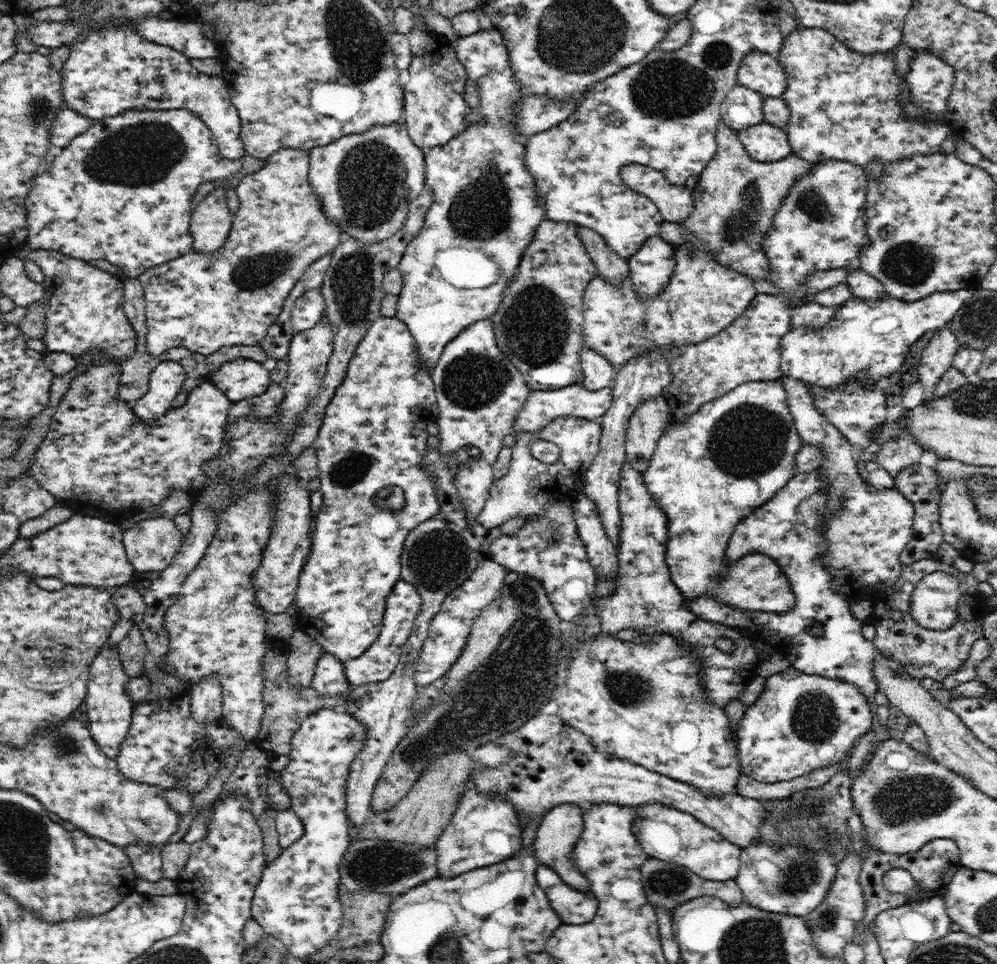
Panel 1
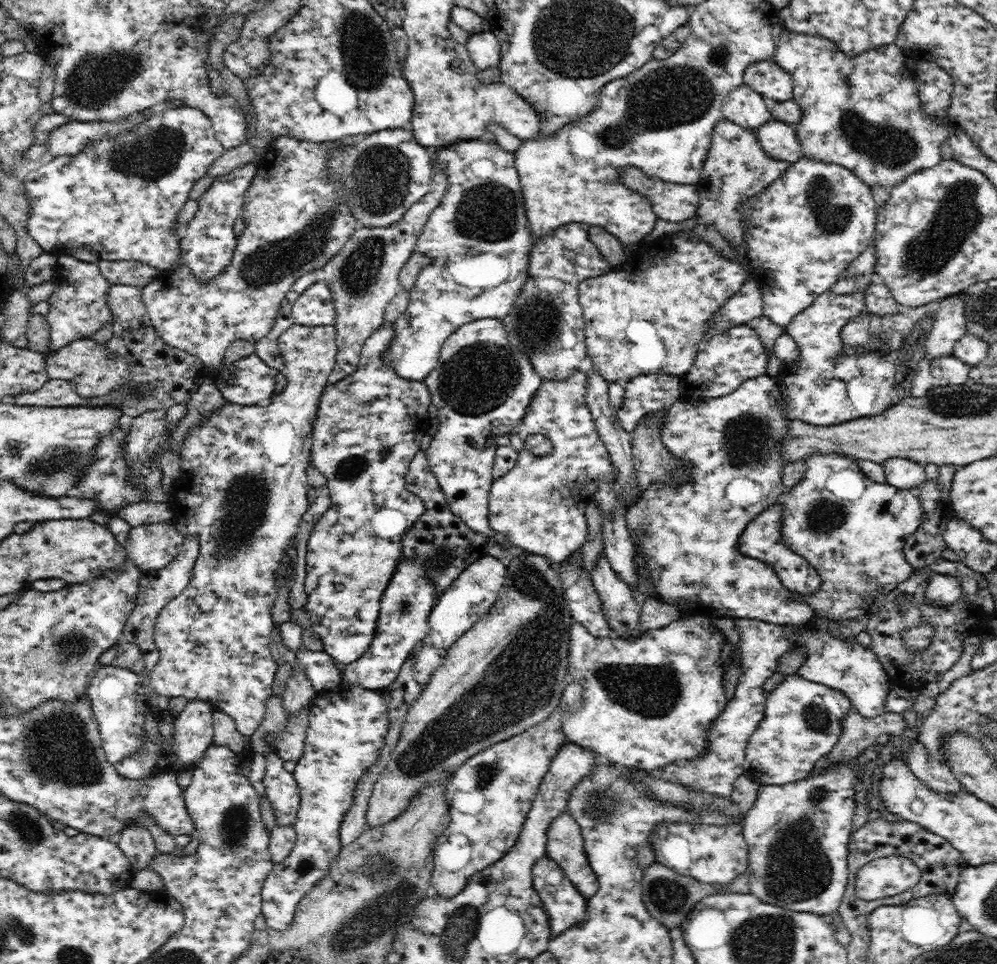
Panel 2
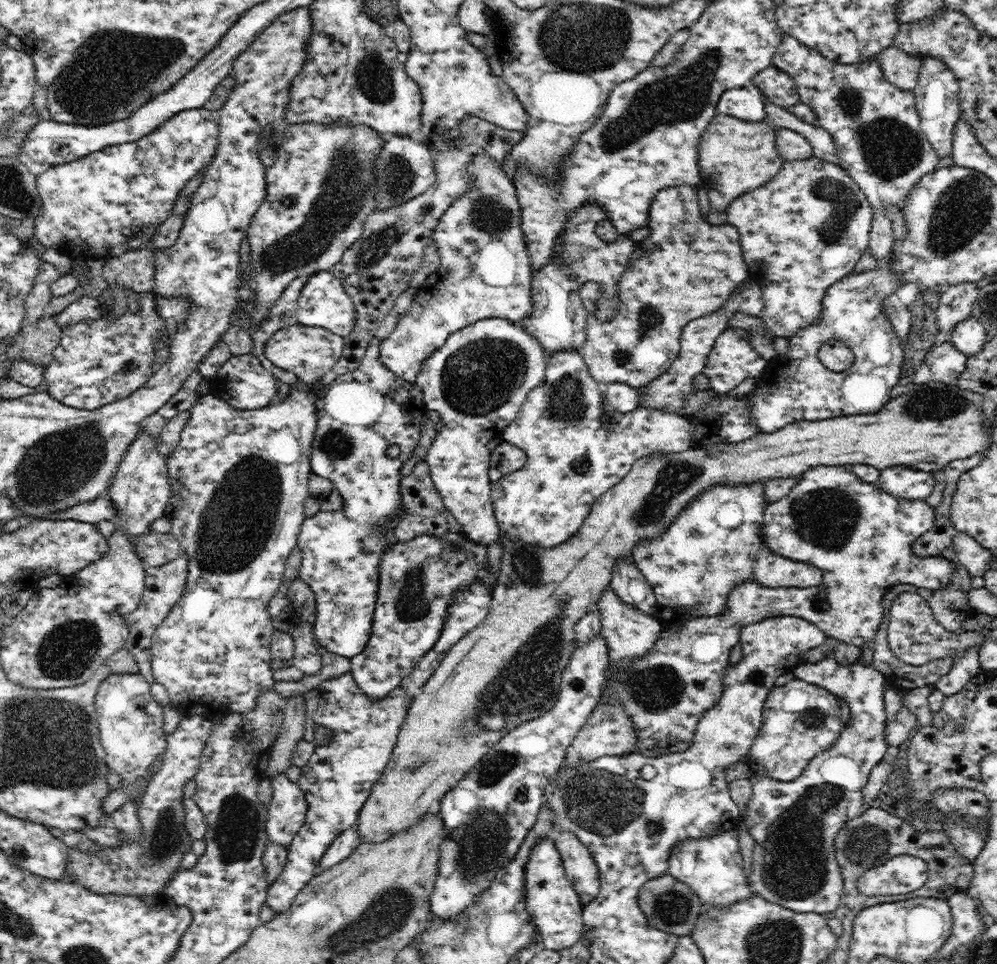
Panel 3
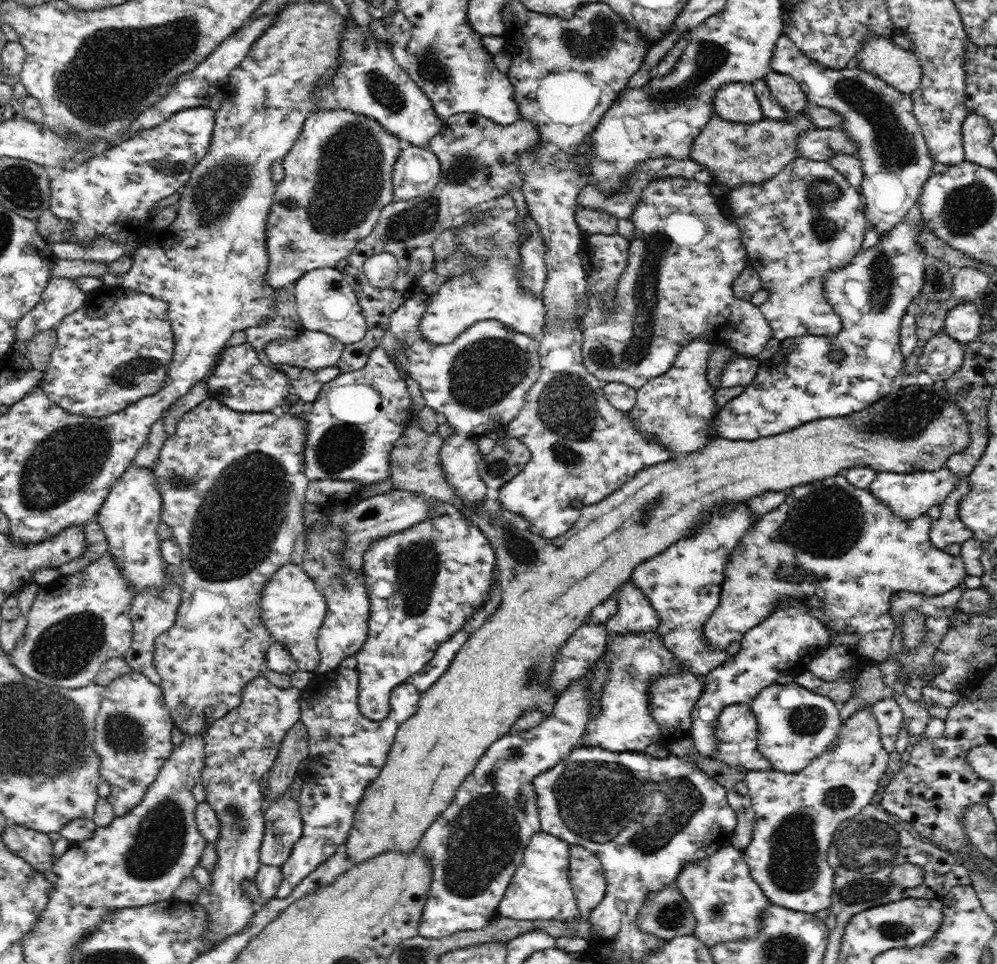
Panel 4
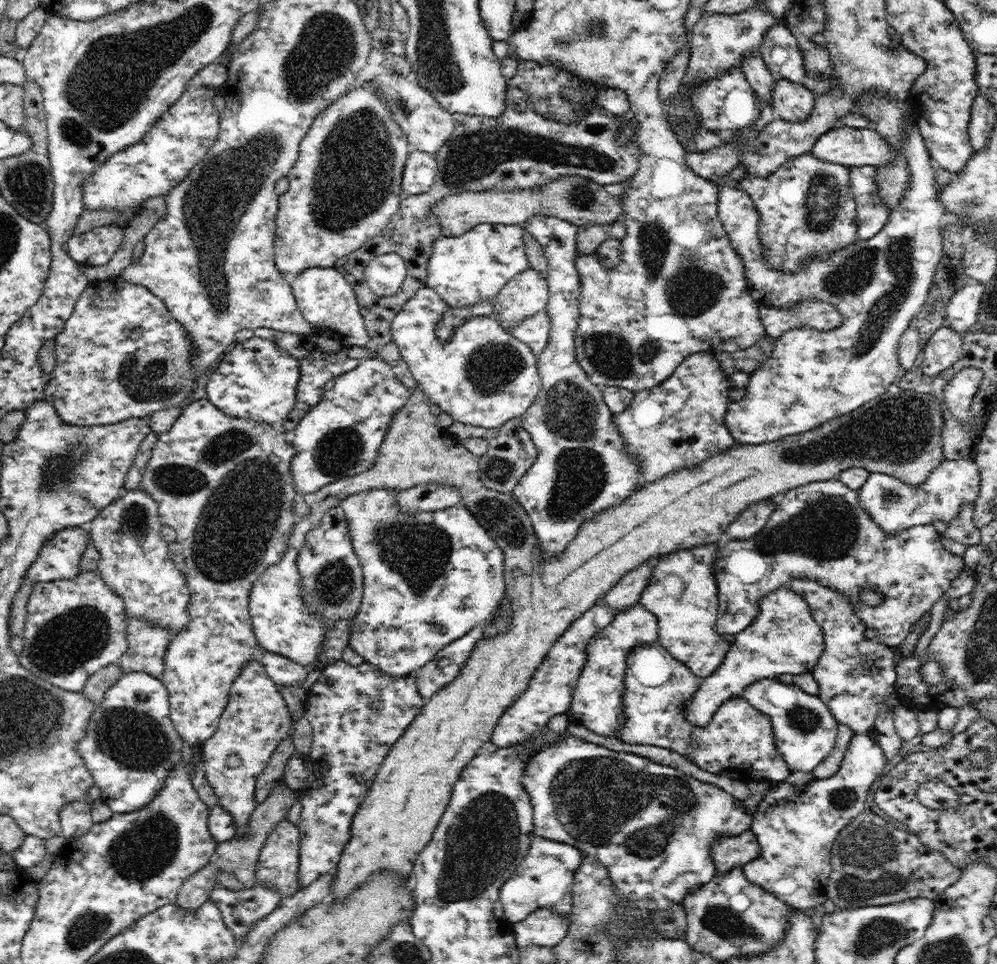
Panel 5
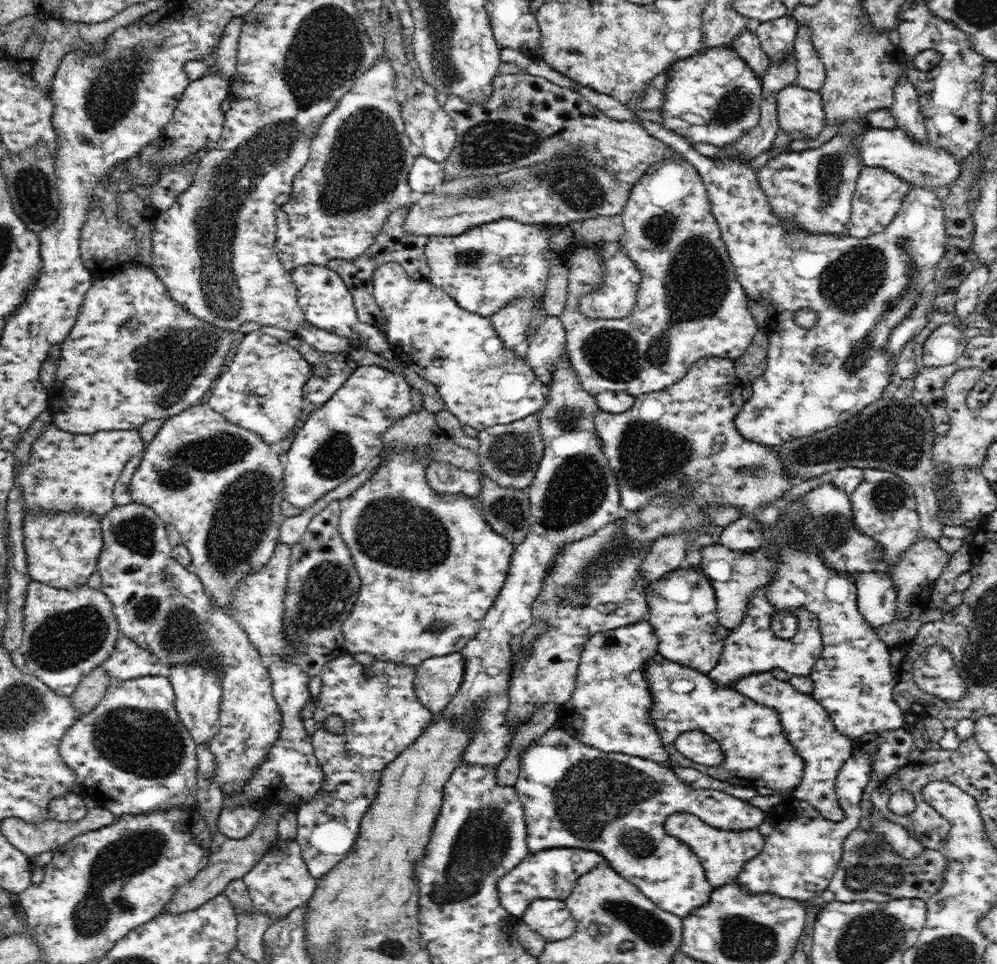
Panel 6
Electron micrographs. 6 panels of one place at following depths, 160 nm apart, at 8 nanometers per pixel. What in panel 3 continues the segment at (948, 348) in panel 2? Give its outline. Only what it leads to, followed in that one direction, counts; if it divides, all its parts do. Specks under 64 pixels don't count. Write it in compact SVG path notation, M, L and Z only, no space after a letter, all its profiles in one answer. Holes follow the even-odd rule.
M962 282L951 286L941 294L936 317L940 332L941 330L949 332L947 338L950 338L956 324L970 318L976 296L978 296L978 286L974 282Z

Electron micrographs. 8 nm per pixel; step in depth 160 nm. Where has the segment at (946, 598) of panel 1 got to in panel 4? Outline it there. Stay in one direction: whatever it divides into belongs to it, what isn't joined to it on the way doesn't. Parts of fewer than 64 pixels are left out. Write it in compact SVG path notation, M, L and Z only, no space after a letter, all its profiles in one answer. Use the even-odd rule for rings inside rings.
M844 473L808 484L798 484L788 490L786 495L786 501L782 501L776 510L756 520L730 554L730 560L725 566L720 604L706 620L702 630L702 639L712 649L726 651L731 642L740 641L745 632L770 616L784 600L796 600L804 603L808 613L822 621L828 630L858 634L859 643L855 646L860 656L881 664L890 656L890 640L894 634L890 596L902 590L940 596L956 588L967 576L960 555L954 556L932 545L929 534L933 520L928 514L922 514L913 521L902 520L869 489L856 488L850 484ZM784 564L791 568L801 568L807 577L800 582L780 579L778 568ZM813 596L822 599L822 608L816 610L809 605L809 598ZM683 664L669 674L652 678L650 688L648 688L648 709L650 709L650 715L654 717L654 721L660 725L662 745L668 747L677 740L690 737L694 705L702 695L704 687L705 676L692 674Z

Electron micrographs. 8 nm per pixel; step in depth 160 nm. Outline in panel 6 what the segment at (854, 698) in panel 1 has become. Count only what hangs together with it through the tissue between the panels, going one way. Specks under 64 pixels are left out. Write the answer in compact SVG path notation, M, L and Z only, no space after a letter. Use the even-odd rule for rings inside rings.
M771 672L743 676L733 684L733 687L754 702L774 708L780 713L782 730L794 745L794 751L805 761L801 784L792 795L794 799L802 800L810 807L814 807L824 819L836 823L844 820L844 811L835 792L835 783L842 766L851 758L855 740L838 732L826 709L818 704L810 693L798 692L790 681L776 679Z

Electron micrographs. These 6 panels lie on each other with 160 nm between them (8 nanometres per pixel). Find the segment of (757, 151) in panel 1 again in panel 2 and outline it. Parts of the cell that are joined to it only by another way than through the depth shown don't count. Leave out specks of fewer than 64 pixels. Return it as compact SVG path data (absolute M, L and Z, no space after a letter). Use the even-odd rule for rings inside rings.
M771 118L762 126L758 126L754 133L762 145L762 150L769 157L790 164L798 162L798 159L804 157L794 127L784 121Z

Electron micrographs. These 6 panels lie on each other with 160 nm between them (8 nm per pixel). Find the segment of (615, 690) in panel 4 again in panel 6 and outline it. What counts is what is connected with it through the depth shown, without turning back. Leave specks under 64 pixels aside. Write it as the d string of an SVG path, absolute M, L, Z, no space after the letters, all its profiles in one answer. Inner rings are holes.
M659 652L644 666L644 677L652 693L650 723L656 727L669 758L678 762L679 766L745 788L793 791L801 784L805 761L794 751L794 745L782 730L780 713L776 709L754 702L733 686L722 687L706 673L672 662ZM690 730L706 732L720 743L724 752L724 762L720 767L706 768L678 752L676 738Z

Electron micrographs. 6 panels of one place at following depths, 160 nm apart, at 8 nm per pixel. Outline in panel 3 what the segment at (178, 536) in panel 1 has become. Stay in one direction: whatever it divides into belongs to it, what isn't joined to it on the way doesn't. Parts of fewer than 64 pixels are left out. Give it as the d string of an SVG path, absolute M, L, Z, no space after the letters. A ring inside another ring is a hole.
M150 530L136 538L134 548L139 558L150 567L159 567L171 560L179 558L184 550L179 540L171 533L164 534Z

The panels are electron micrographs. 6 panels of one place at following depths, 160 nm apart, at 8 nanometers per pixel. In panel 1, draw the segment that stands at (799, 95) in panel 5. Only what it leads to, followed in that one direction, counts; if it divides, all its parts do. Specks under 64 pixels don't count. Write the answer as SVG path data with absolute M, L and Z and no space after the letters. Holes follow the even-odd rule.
M754 50L746 54L740 62L737 75L738 85L742 85L762 96L782 97L786 90L787 77L778 57Z

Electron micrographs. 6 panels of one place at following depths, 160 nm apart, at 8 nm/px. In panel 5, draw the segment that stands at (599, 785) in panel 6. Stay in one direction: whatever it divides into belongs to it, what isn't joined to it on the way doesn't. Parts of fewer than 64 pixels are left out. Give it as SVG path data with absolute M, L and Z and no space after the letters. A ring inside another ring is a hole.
M567 734L563 739L560 737L555 743L546 743L536 752L522 774L522 785L530 796L534 809L534 837L571 844L580 849L582 856L594 857L604 864L621 900L620 909L666 910L673 905L683 905L686 896L693 890L692 888L704 886L706 882L710 882L714 878L714 874L717 872L715 862L711 857L711 844L720 838L742 835L746 830L751 830L753 822L752 814L744 811L744 807L739 806L734 797L714 784L700 781L682 771L657 764L657 762L636 754L608 750L604 746L587 742L571 734Z

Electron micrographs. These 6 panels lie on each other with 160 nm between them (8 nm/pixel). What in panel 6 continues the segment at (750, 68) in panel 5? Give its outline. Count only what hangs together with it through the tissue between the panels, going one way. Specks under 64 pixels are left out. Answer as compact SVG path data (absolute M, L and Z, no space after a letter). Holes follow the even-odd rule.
M753 27L744 29L738 36L735 36L731 46L762 80L761 76L765 75L771 62L770 57L764 52Z

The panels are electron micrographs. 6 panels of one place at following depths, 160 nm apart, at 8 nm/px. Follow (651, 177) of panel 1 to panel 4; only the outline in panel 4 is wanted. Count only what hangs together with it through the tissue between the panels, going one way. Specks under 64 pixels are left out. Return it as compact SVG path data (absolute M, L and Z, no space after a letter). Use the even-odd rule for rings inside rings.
M668 177L653 180L647 184L643 190L642 196L631 214L630 219L635 226L635 233L630 241L629 257L626 270L622 273L622 278L618 286L616 286L616 299L614 299L614 310L605 312L603 310L603 300L596 296L586 298L586 313L582 318L583 329L583 363L587 366L591 375L594 375L603 383L624 383L638 390L653 378L664 374L669 368L672 368L674 360L678 357L678 352L681 352L685 345L697 339L706 339L711 345L719 345L730 347L738 355L746 355L746 357L756 357L766 344L773 337L773 332L769 322L763 316L763 313L758 307L746 300L739 300L733 292L733 282L738 279L742 271L748 265L748 257L746 249L742 243L742 235L739 226L725 215L725 211L718 206L717 197L711 186L706 183L689 181L684 177Z

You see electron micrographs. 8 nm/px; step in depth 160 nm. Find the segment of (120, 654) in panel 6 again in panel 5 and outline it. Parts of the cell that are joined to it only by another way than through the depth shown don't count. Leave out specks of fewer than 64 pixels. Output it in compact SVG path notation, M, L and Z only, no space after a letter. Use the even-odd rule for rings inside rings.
M127 618L127 651L120 657L119 665L124 673L147 672L162 678L164 656L171 635L169 630L152 626L139 618Z

